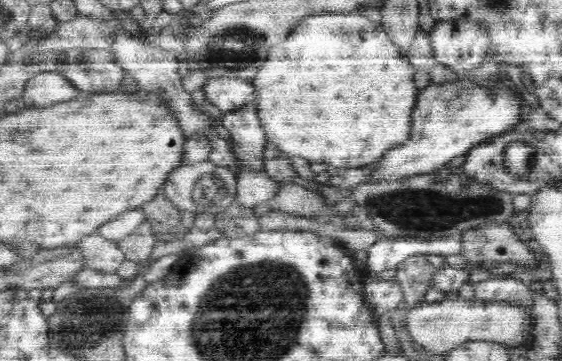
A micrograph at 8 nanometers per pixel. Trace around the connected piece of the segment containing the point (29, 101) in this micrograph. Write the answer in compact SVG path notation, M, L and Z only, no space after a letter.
M39 70L25 80L21 90L25 108L40 108L75 99L80 93L57 71Z

